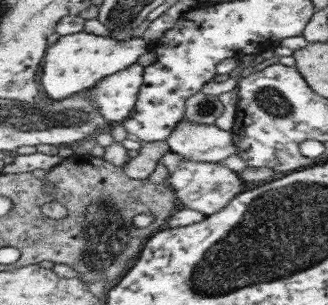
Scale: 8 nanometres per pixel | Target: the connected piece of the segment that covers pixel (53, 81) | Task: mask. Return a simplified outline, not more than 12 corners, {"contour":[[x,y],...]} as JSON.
{"contour":[[84,31],[61,36],[44,58],[47,99],[81,94],[136,64],[146,38]]}

